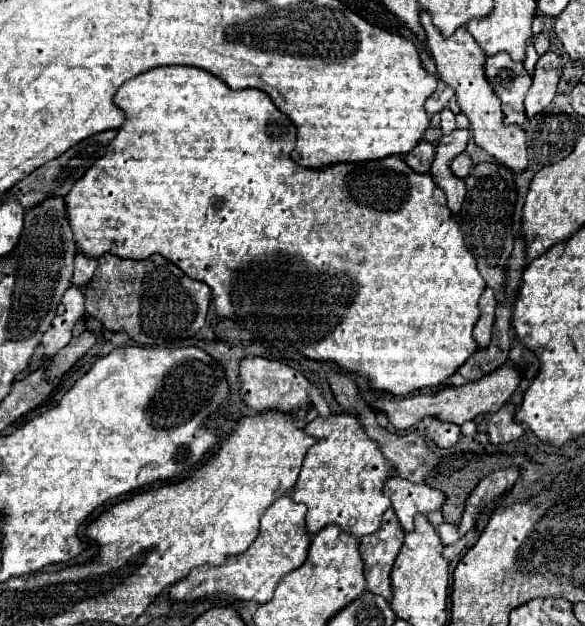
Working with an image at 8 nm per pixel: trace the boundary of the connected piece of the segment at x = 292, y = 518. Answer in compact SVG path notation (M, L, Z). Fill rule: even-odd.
M282 495L264 513L260 533L252 547L248 547L242 555L234 555L220 567L212 567L212 565L196 567L194 571L190 571L188 579L170 587L170 599L172 601L194 601L194 599L214 595L214 593L228 593L242 601L254 599L258 603L268 603L280 579L288 575L290 571L298 569L306 561L310 535L306 531L304 517L306 517L304 503L294 503L288 495Z

